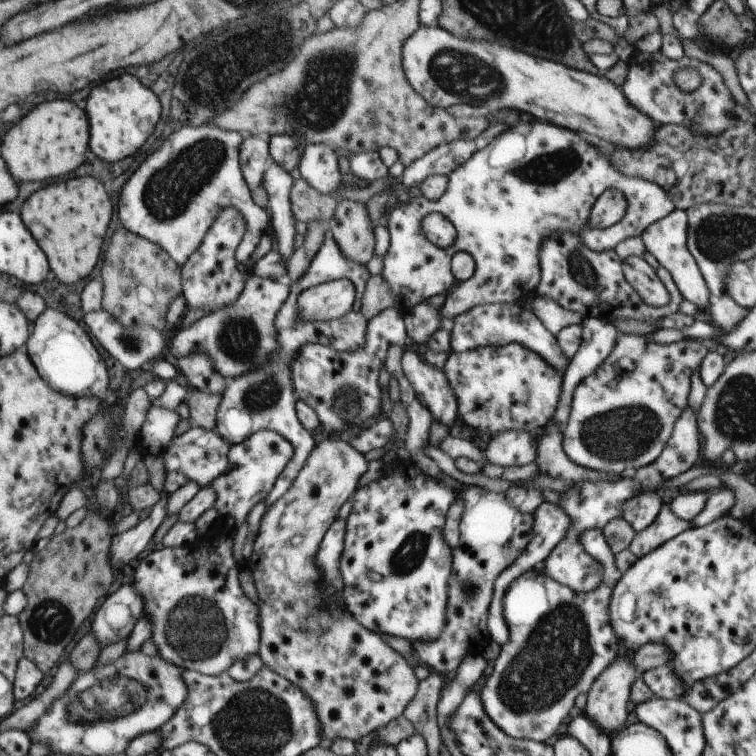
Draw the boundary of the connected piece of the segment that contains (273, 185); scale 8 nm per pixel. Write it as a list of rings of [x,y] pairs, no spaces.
[[[269,161],[262,176],[262,187],[267,193],[267,210],[272,219],[271,235],[277,244],[277,251],[283,262],[287,261],[293,246],[294,229],[293,213],[289,206],[289,188],[295,179],[275,162]]]

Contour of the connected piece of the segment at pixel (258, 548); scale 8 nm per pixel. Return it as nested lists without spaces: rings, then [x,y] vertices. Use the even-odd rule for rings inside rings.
[[[325,439],[319,442],[309,451],[303,468],[299,470],[289,490],[262,514],[252,555],[249,557],[260,610],[259,658],[271,672],[286,678],[311,700],[319,722],[319,745],[325,748],[335,738],[342,737],[343,740],[355,742],[395,721],[416,696],[415,688],[419,688],[413,670],[397,652],[385,646],[377,638],[377,633],[361,626],[345,610],[345,606],[337,606],[325,600],[319,590],[321,570],[317,568],[317,549],[320,548],[320,542],[324,540],[329,526],[336,520],[341,504],[356,492],[368,468],[369,462],[363,454],[345,440]]]

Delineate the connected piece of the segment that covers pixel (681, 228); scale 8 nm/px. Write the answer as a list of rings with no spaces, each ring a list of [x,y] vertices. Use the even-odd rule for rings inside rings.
[[[674,209],[667,217],[663,217],[660,221],[649,225],[639,237],[645,250],[655,257],[661,268],[665,268],[669,272],[669,276],[671,276],[677,290],[679,290],[682,300],[693,304],[695,308],[702,309],[709,304],[709,292],[695,260],[686,248],[686,228],[686,212]]]

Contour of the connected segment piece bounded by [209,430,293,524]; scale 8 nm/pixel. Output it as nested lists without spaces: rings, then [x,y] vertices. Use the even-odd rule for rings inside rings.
[[[258,430],[250,434],[243,442],[230,445],[228,469],[215,480],[209,482],[209,488],[215,494],[213,504],[217,514],[230,514],[227,524],[243,524],[249,510],[265,500],[275,479],[293,454],[289,441],[270,430]]]

